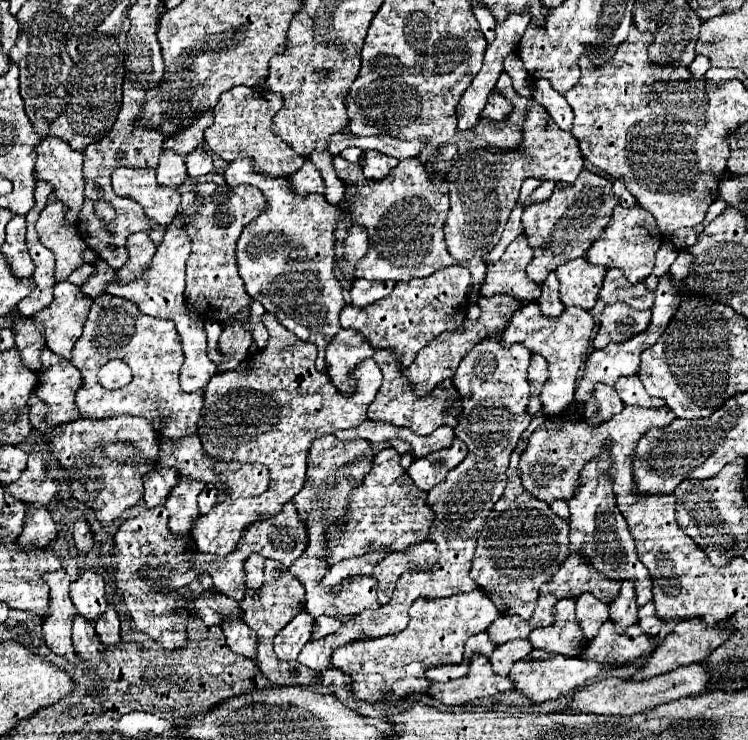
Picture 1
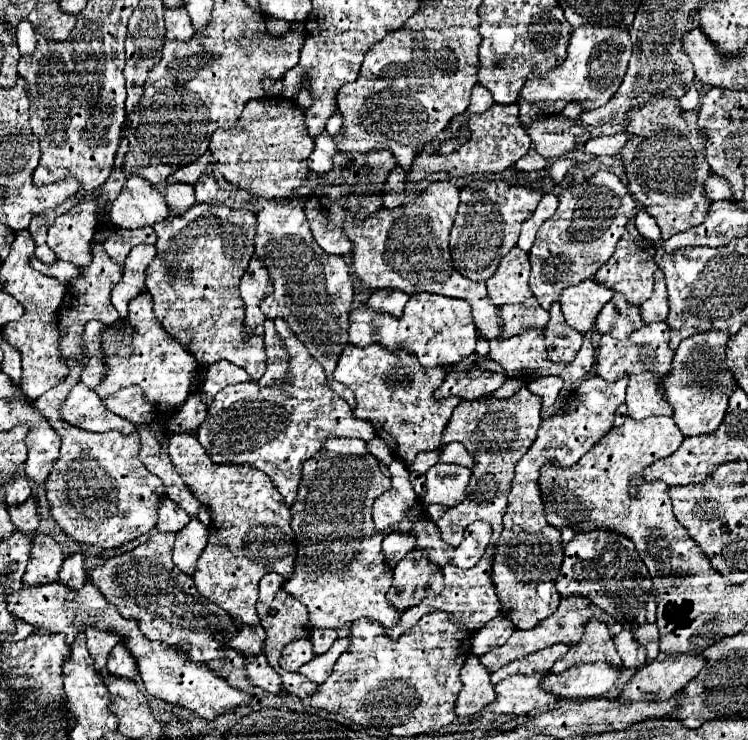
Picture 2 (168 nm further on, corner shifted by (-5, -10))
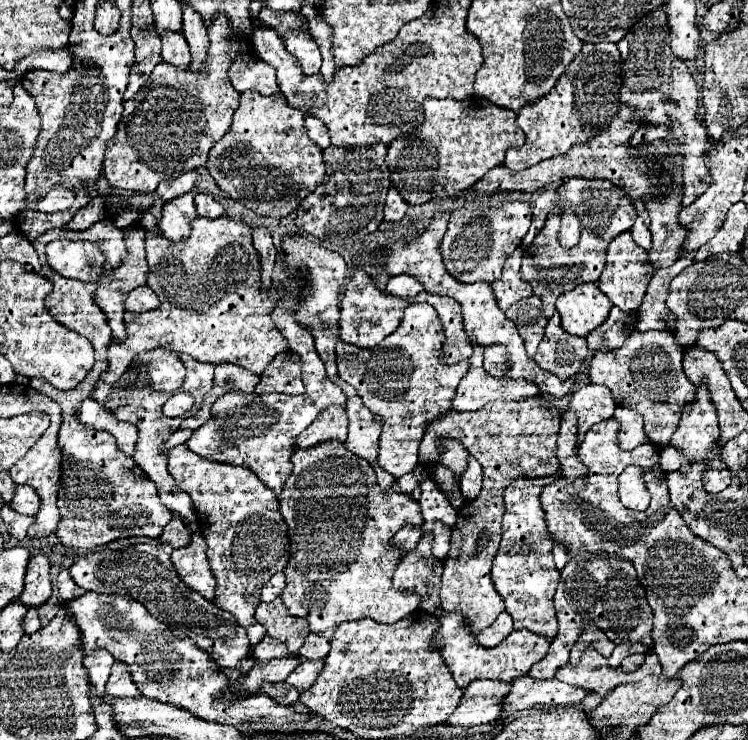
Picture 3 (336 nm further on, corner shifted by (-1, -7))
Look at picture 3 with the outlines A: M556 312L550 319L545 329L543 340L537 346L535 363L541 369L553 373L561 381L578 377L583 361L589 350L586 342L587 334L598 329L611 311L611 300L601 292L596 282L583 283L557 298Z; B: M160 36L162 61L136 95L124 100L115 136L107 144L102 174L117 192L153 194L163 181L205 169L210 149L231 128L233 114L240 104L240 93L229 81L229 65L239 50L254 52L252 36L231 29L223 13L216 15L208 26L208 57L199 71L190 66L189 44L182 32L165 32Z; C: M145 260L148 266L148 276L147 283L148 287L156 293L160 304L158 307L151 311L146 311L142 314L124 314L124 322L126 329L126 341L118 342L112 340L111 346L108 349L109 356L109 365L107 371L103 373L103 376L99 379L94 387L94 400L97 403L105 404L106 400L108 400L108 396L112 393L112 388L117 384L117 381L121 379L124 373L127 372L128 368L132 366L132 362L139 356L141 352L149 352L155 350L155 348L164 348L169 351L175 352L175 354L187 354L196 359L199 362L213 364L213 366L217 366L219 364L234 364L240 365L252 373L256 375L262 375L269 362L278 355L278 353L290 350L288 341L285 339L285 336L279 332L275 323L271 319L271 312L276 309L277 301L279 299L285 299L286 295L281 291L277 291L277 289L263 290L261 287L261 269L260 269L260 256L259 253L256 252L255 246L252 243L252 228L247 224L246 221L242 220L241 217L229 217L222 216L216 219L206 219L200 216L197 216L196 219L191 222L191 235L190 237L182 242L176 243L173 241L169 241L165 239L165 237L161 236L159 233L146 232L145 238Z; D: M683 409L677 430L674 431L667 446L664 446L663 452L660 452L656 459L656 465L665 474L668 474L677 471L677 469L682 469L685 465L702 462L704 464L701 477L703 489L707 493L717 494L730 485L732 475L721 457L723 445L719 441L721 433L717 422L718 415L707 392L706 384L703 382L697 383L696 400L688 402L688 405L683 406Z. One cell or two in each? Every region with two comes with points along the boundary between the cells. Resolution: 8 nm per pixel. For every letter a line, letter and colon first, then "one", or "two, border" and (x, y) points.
A: two, border (557, 311), (560, 324), (565, 330), (585, 338)
B: two, border (162, 60), (177, 68), (189, 66)
C: one
D: two, border (668, 444), (677, 448), (690, 463)

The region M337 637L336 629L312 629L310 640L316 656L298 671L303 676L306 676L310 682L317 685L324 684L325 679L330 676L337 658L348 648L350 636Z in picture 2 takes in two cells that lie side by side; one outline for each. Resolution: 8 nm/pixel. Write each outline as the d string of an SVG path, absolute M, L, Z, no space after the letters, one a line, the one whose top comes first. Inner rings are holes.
M312 629L310 640L312 641L314 654L327 653L335 640L337 640L337 637L336 629Z
M350 636L337 638L327 653L316 655L307 664L301 667L298 672L306 676L310 682L317 685L325 683L325 679L330 676L333 666L339 655L348 648Z

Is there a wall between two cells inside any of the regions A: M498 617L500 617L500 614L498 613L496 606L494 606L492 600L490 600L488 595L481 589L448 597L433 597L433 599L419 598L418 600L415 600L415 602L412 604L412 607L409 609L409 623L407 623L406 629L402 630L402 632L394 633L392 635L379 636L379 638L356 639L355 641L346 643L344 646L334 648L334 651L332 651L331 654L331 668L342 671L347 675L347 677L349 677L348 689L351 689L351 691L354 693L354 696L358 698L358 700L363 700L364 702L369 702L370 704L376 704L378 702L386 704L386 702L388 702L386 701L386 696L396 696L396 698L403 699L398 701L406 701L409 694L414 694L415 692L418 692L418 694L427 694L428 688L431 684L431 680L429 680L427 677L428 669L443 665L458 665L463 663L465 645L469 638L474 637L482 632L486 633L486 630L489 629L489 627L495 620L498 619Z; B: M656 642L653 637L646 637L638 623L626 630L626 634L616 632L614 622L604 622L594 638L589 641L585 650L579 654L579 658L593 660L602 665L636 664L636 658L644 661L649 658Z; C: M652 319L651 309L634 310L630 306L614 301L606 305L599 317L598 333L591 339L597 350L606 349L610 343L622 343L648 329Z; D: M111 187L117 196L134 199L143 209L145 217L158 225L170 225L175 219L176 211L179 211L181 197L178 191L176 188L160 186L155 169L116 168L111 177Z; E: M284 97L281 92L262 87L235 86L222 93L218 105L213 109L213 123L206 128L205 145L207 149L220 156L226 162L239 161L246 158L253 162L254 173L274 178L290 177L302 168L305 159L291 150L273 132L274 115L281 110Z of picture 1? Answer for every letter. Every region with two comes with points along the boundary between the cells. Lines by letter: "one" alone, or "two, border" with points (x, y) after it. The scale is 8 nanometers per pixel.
A: one
B: one
C: one
D: one
E: one

